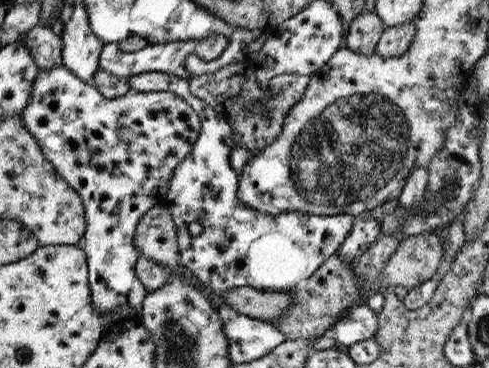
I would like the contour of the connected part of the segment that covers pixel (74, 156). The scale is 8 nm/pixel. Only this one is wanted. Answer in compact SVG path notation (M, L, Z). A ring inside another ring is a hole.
M65 66L40 69L31 87L31 100L21 115L23 124L39 144L47 162L51 162L69 187L80 195L84 205L86 232L76 245L87 256L92 306L96 311L114 313L123 305L141 305L148 291L134 270L140 258L134 244L134 233L143 215L162 203L174 169L195 146L200 132L199 115L189 103L169 91L132 91L117 99L105 99L93 83L81 81ZM117 129L131 133L131 141L121 143Z

